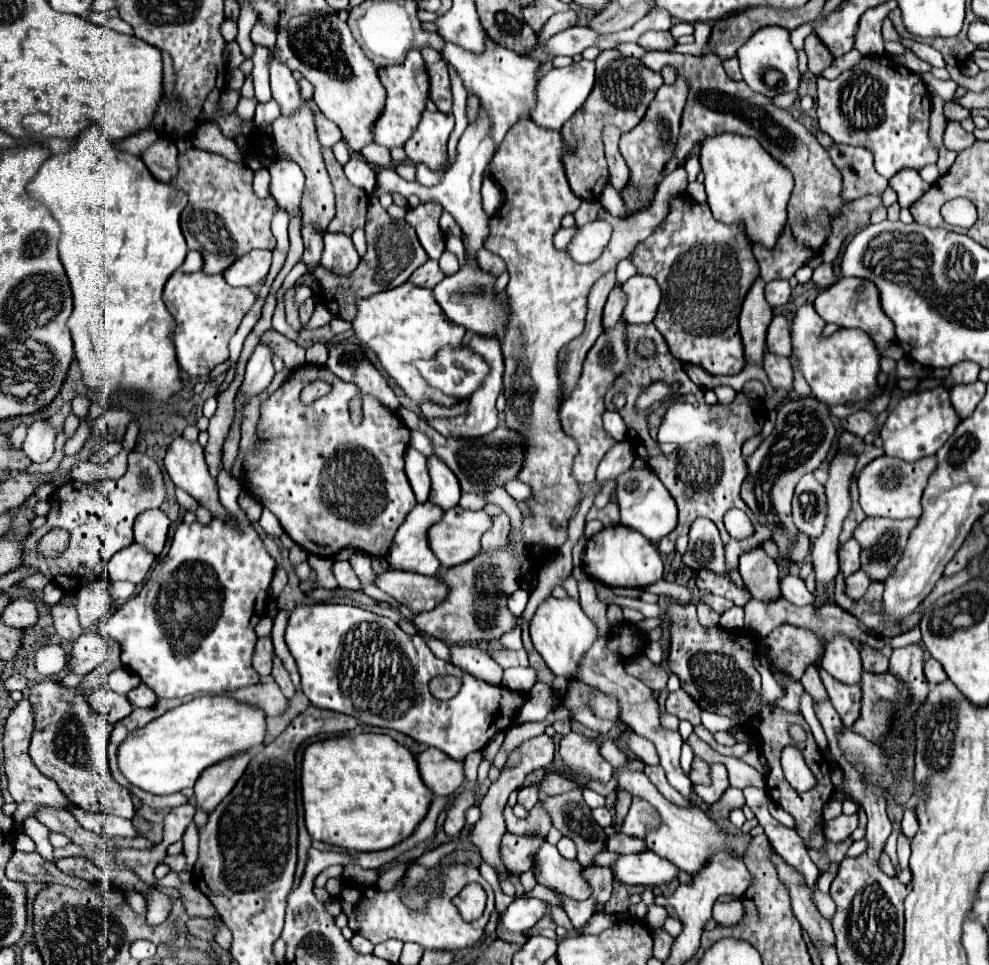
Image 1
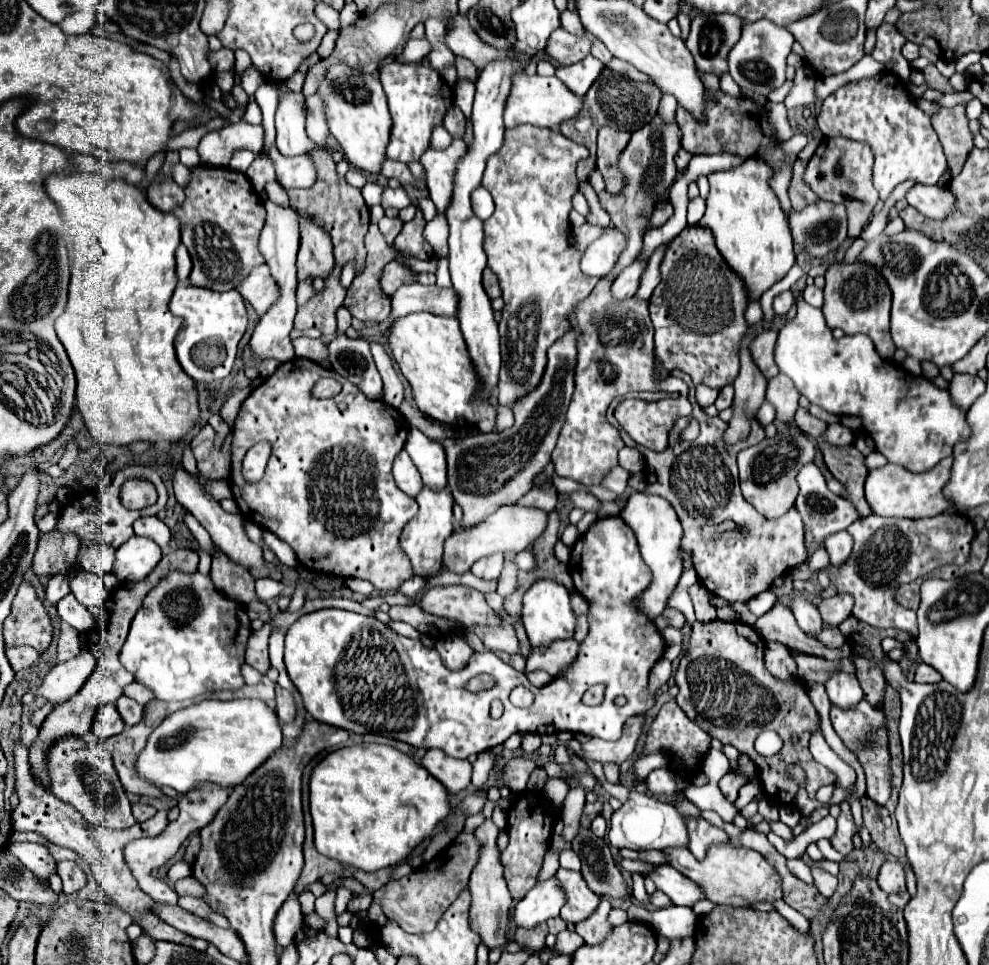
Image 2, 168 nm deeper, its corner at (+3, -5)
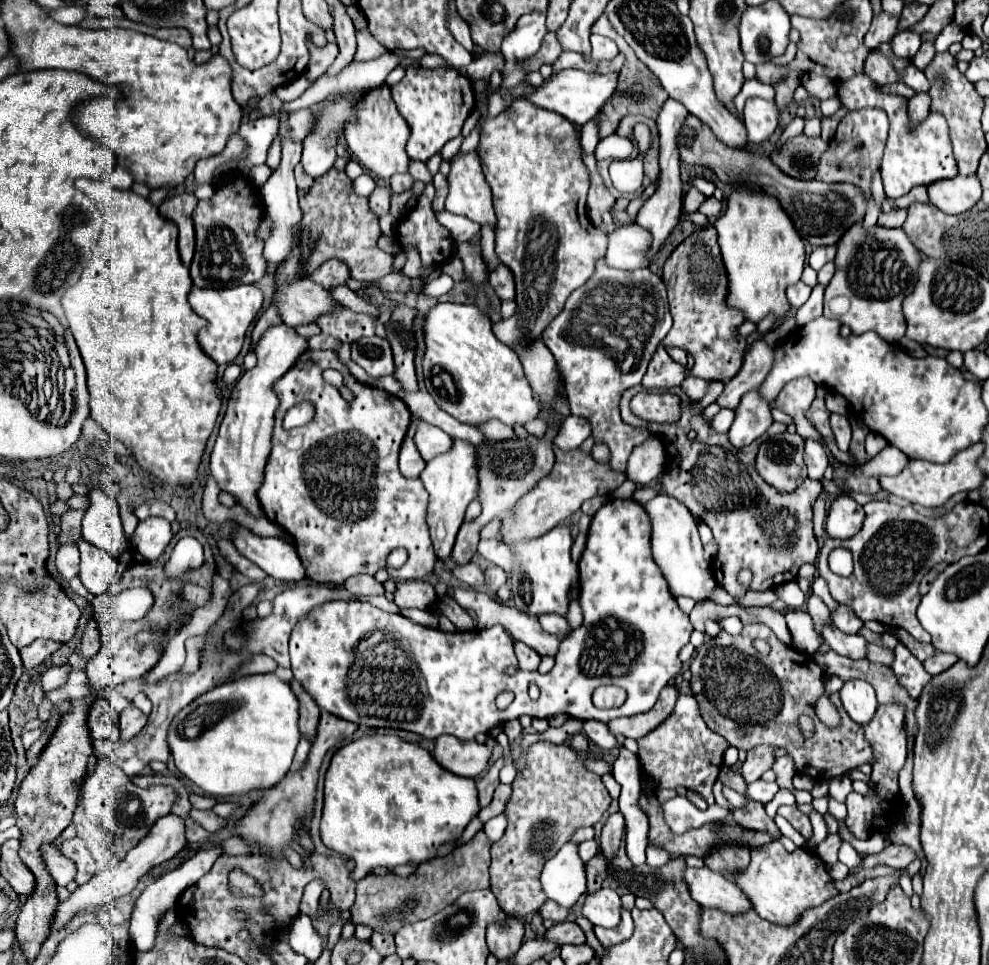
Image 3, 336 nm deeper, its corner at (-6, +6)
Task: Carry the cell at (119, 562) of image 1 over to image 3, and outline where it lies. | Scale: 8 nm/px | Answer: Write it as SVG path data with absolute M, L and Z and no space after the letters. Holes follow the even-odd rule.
M151 517L139 521L131 537L131 545L143 555L143 559L159 559L165 553L171 537L171 523L167 523L167 519Z

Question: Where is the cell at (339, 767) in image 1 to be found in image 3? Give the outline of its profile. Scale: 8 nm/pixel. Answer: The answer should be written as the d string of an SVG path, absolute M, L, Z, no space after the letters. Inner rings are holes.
M365 735L341 747L325 775L325 807L321 817L323 843L355 861L353 875L369 875L375 867L397 867L409 861L423 863L435 857L437 847L447 841L457 841L465 825L479 813L477 787L473 779L451 775L439 767L429 751L407 743L397 735Z

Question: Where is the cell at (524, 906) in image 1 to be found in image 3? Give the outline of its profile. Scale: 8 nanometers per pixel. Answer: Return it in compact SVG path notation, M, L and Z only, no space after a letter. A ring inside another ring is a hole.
M575 843L563 845L557 855L545 863L541 873L541 887L547 899L553 899L565 909L571 909L587 891L585 863L579 859Z

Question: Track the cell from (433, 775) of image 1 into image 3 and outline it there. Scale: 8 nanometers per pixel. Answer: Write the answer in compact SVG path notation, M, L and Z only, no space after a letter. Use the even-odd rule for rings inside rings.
M441 735L435 741L433 757L447 771L475 779L475 775L481 775L487 769L491 751L477 741L461 741L453 735Z

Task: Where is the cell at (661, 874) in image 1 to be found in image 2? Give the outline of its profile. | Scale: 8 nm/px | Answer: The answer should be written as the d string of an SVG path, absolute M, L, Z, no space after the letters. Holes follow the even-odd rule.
M664 864L664 866L658 866L656 872L648 874L656 888L662 890L664 894L670 896L670 900L676 904L676 906L688 906L692 908L696 902L704 900L706 896L702 894L702 890L698 888L696 882L692 882L690 878L686 878L684 874L680 874L678 870L674 870L672 866Z

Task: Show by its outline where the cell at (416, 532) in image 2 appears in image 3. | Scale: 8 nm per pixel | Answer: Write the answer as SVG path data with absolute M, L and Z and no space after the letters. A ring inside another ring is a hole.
M455 439L453 447L447 455L439 455L427 463L421 473L421 481L429 493L427 505L427 525L431 531L431 541L435 547L435 555L445 561L451 557L457 531L463 523L467 505L477 497L477 479L475 479L475 447L467 441Z

